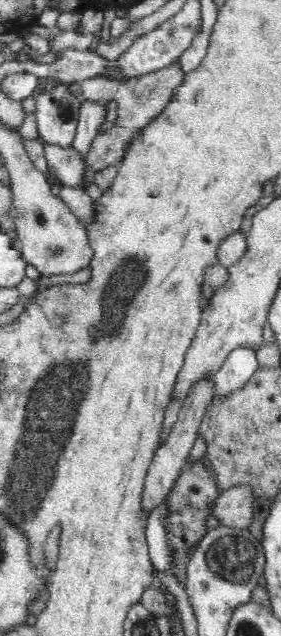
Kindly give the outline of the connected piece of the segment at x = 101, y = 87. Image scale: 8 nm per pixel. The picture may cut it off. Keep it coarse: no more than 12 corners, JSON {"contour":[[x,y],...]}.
{"contour":[[187,68],[129,80],[83,80],[86,99],[117,114],[86,152],[89,182],[116,167],[168,103]]}

